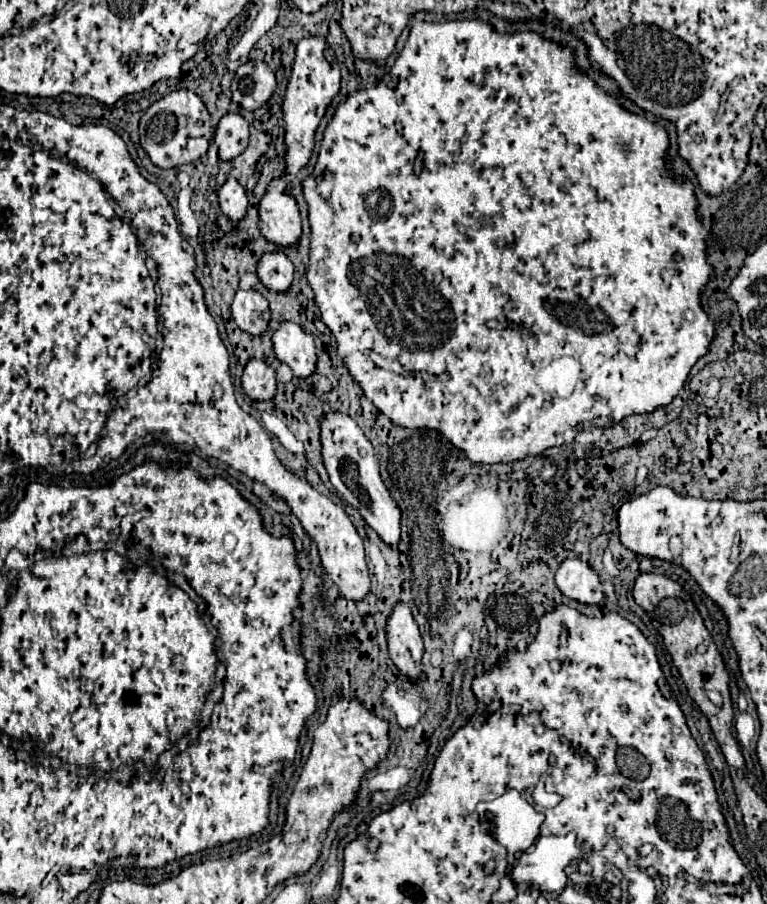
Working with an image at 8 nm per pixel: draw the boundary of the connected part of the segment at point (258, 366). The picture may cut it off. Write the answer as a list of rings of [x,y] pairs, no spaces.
[[[249,360],[241,382],[245,394],[253,400],[271,400],[275,396],[275,372],[263,360]]]

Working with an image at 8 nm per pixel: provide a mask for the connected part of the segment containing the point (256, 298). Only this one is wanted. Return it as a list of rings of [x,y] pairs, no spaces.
[[[237,290],[231,310],[233,320],[241,330],[253,336],[259,336],[267,330],[271,312],[267,300],[257,290]]]

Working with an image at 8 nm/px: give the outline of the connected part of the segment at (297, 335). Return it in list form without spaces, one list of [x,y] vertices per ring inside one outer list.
[[[291,320],[279,324],[271,336],[273,350],[279,362],[287,364],[297,378],[307,378],[315,370],[315,342],[313,336]]]

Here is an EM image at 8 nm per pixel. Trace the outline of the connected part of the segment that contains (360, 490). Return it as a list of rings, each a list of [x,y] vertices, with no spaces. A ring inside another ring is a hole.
[[[325,412],[321,414],[319,424],[321,424],[321,454],[331,484],[345,498],[345,502],[351,504],[387,544],[397,546],[401,532],[399,528],[401,512],[379,476],[379,464],[375,460],[371,442],[365,438],[357,422],[343,412]]]

